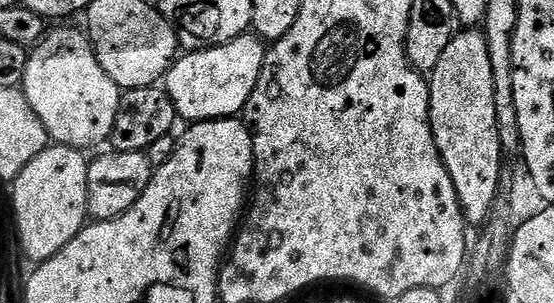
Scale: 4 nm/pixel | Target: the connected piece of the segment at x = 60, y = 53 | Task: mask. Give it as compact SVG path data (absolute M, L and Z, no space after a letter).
M51 29L46 37L29 51L28 68L24 72L24 80L20 87L25 94L28 104L32 104L32 112L40 116L47 135L57 145L87 148L105 143L110 137L112 128L118 119L118 109L122 103L123 91L100 68L100 60L96 60L94 48L89 37L78 30Z

